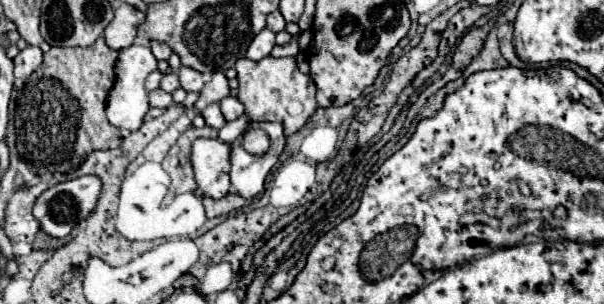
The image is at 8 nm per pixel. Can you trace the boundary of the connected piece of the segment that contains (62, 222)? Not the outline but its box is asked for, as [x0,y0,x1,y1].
[33,176,101,238]

